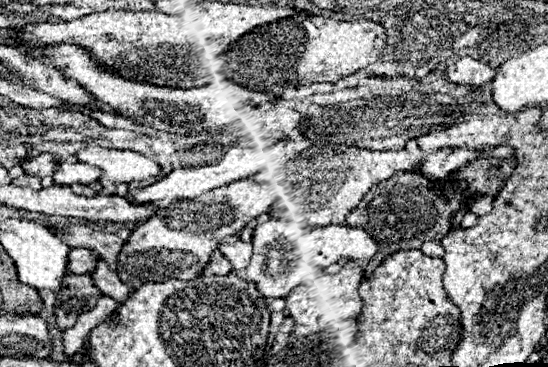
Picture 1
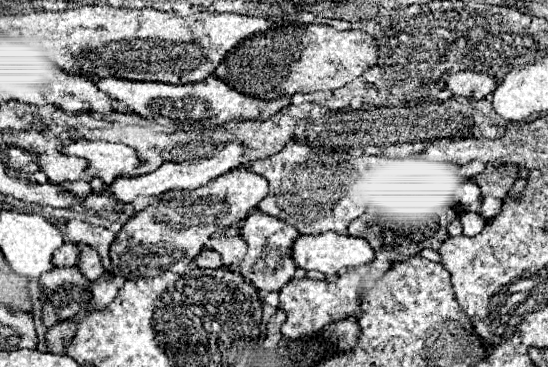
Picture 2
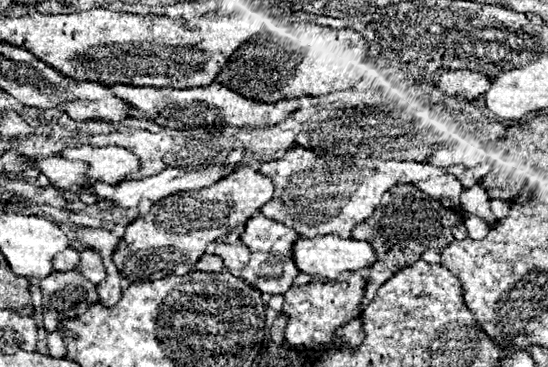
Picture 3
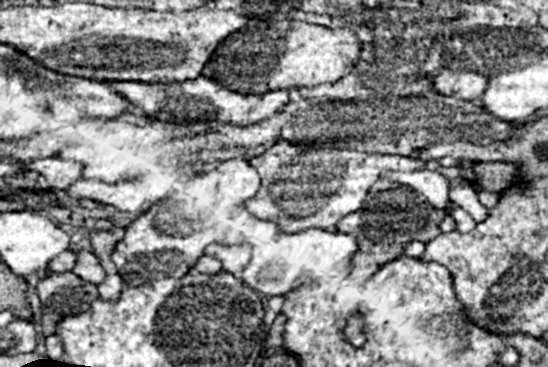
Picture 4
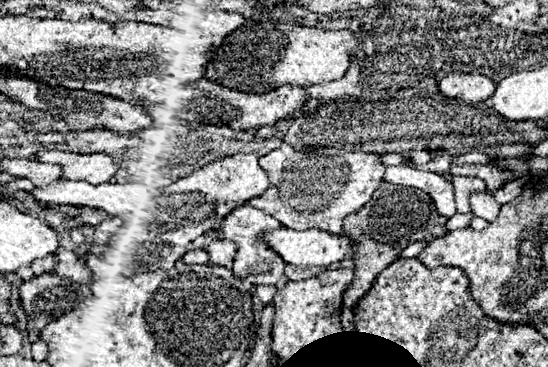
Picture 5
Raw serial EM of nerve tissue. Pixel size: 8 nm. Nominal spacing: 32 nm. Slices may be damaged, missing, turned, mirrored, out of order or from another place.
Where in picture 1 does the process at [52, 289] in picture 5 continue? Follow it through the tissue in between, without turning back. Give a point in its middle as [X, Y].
[78, 294]

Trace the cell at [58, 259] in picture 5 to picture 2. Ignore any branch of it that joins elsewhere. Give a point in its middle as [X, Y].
[90, 265]

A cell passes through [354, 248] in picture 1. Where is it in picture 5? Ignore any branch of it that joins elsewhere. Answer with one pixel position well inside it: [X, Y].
[300, 248]

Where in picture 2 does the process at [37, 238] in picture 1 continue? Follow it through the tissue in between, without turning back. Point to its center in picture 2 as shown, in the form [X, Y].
[28, 241]

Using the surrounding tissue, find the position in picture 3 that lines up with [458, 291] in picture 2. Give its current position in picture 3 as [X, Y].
[464, 294]

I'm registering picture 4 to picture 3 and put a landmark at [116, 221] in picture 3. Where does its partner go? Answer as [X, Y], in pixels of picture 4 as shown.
[117, 222]

